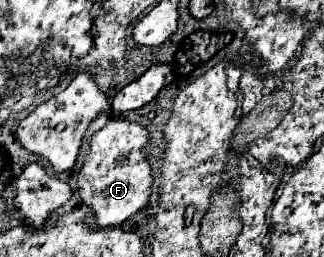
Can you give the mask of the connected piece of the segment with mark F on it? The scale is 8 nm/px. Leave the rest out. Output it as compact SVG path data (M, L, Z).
M112 120L90 136L90 152L78 172L78 194L92 210L94 226L118 226L148 204L148 196L152 194L152 178L144 152L146 144L148 132L140 124L128 120Z

